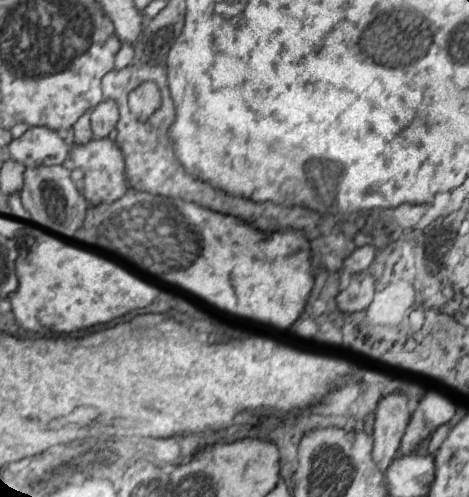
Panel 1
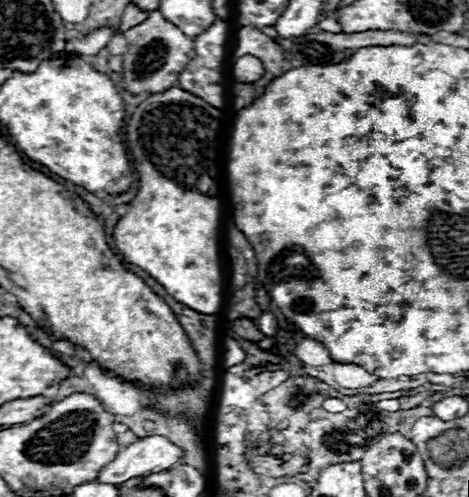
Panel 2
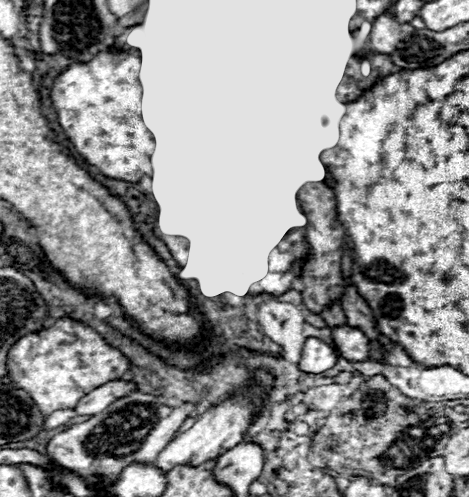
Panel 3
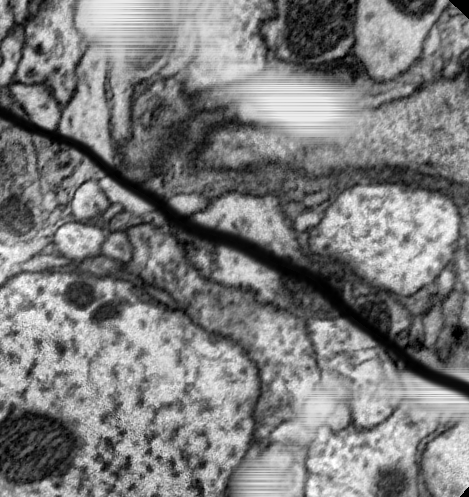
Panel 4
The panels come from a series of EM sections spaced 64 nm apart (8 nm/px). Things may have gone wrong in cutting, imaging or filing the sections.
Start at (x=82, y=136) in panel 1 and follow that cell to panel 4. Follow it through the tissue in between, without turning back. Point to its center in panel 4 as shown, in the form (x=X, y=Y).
(x=339, y=417)

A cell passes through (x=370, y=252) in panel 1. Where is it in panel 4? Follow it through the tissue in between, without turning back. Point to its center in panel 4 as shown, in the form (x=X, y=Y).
(x=115, y=246)

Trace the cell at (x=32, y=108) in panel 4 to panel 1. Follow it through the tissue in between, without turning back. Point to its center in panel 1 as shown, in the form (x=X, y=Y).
(x=437, y=406)

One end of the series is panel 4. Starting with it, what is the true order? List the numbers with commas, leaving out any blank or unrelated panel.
4, 3, 2, 1

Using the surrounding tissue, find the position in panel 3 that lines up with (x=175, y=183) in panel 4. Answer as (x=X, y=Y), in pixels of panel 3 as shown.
(x=210, y=309)

